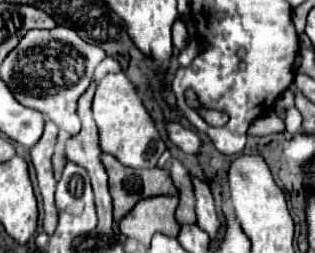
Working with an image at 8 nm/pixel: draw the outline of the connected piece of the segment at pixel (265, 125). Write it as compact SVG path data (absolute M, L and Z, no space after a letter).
M268 112L256 118L248 130L250 136L266 136L266 134L276 134L276 132L284 132L284 120L278 118L276 112Z

